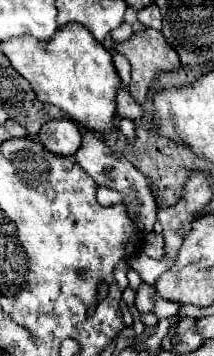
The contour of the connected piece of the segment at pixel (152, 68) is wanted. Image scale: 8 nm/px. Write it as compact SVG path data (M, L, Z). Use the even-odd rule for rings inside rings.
M144 28L140 32L134 32L132 36L136 38L114 42L114 50L128 58L132 66L132 82L128 90L132 98L136 98L138 104L142 104L158 72L178 68L178 56L172 50L172 46L168 46L160 30Z

